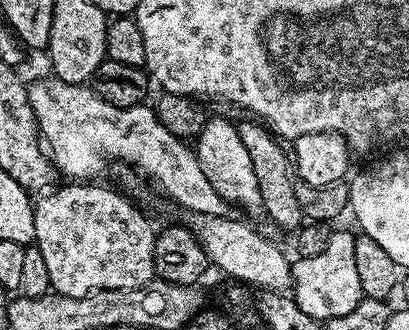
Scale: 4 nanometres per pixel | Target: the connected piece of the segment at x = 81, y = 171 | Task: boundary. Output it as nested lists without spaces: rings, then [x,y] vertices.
[[[56,78],[48,79],[34,88],[32,85],[28,94],[40,139],[58,173],[65,175],[66,172],[69,178],[85,182],[100,177],[97,175],[104,170],[105,160],[122,160],[125,164],[134,164],[143,175],[150,176],[163,195],[170,196],[189,214],[226,215],[226,202],[215,194],[211,182],[207,182],[197,161],[196,151],[161,124],[148,103],[117,108],[98,96],[92,87],[68,84]]]

